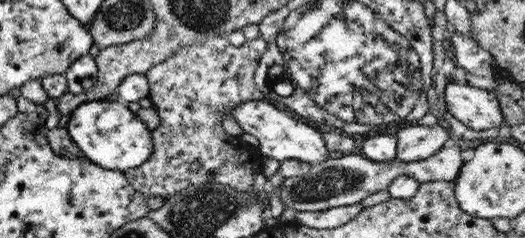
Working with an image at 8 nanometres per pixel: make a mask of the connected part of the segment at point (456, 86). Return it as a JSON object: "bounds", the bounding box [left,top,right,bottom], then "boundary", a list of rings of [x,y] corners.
{"bounds":[443,81,503,131],"boundary":[[[461,81],[448,82],[443,100],[444,109],[468,129],[484,131],[502,123],[503,115],[498,100],[488,90],[470,87]]]}

